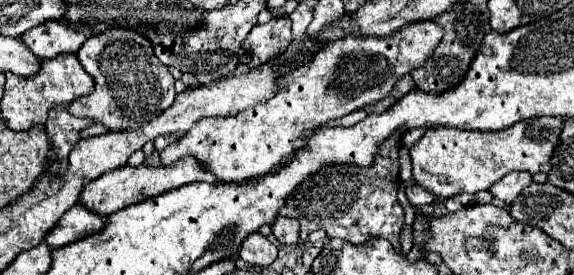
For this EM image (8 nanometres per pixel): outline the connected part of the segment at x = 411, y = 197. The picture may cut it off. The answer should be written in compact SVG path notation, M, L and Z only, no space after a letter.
M412 185L406 189L406 197L408 201L414 205L414 207L422 207L422 205L428 205L428 203L434 203L434 195L430 195L428 191L422 191L422 187L418 185Z

